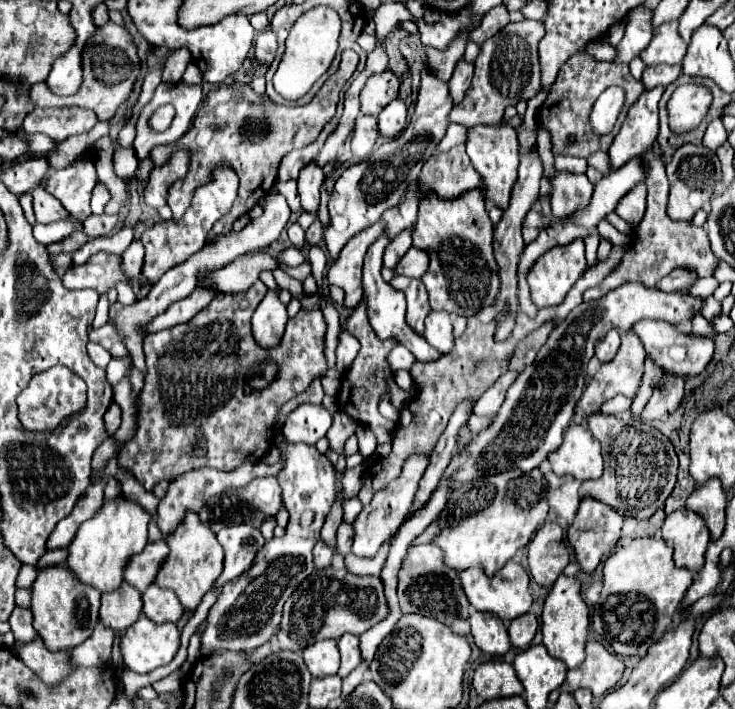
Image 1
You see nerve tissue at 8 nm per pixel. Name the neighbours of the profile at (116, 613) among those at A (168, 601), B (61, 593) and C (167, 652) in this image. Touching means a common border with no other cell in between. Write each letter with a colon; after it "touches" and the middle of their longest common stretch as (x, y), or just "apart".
A: touches (142, 603)
B: touches (99, 607)
C: touches (129, 625)

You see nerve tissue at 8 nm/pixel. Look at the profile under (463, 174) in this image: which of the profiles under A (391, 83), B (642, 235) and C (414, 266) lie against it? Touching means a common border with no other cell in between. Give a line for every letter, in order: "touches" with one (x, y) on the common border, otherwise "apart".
A: apart
B: apart
C: apart

